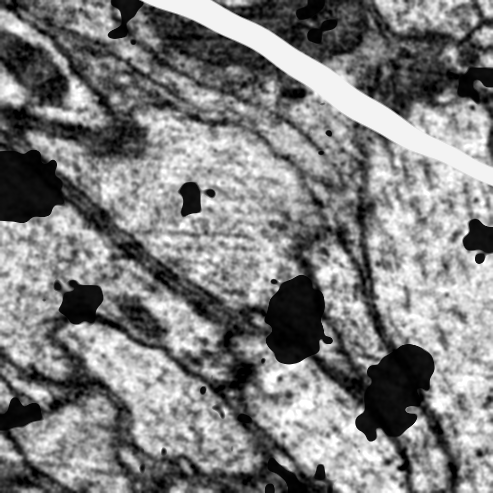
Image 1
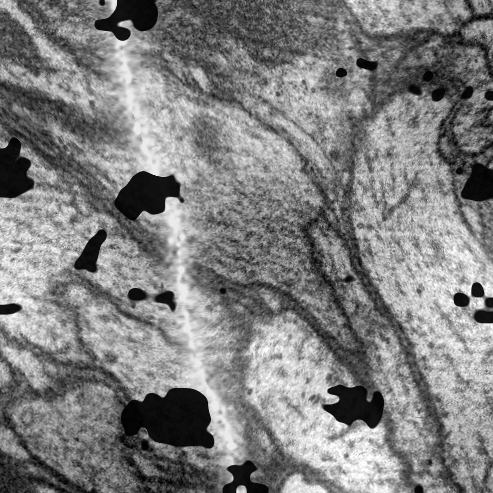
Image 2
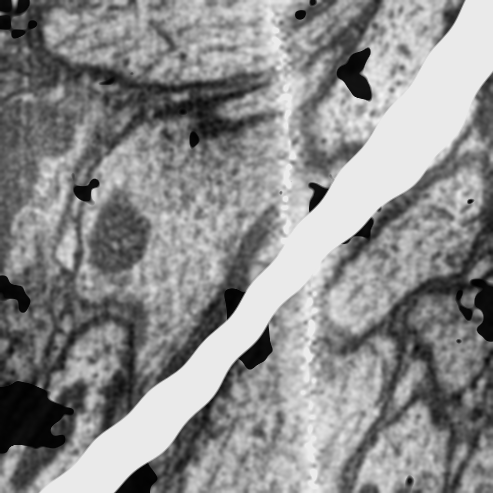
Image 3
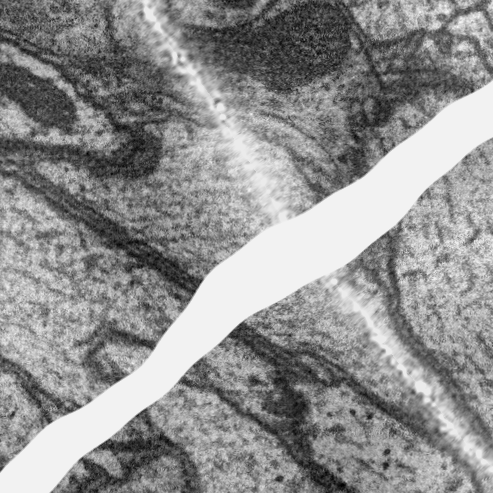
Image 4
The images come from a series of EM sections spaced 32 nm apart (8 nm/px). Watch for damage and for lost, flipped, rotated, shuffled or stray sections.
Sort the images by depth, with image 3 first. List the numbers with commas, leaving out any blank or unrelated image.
3, 2, 4, 1

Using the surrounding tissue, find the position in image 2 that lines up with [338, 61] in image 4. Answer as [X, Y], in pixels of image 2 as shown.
[319, 39]

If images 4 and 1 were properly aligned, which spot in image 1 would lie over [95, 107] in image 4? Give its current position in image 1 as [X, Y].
[92, 87]

